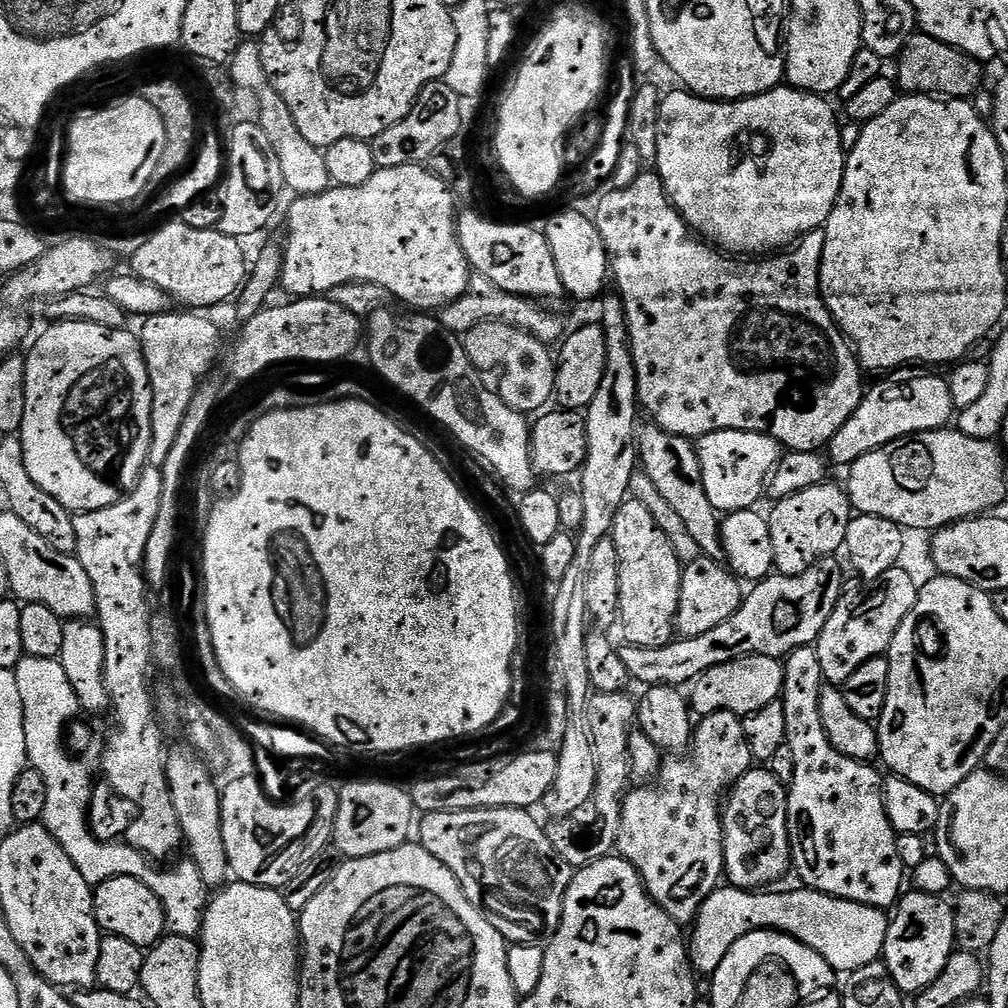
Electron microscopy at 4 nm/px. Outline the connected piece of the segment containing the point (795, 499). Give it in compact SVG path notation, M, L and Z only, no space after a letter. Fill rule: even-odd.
M825 482L818 486L810 486L798 494L794 494L785 500L775 501L776 508L767 513L766 519L770 526L770 546L774 548L774 568L779 575L797 576L814 566L819 560L832 558L845 547L847 538L847 526L854 517L852 503L848 501L847 491L833 482Z

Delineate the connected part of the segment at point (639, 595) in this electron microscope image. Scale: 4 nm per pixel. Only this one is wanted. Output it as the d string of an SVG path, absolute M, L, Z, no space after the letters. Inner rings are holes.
M629 498L618 510L612 527L614 550L618 550L618 628L624 631L624 640L638 646L662 646L671 644L676 632L676 615L678 614L678 598L682 586L682 565L678 554L674 554L674 546L670 546L670 538L658 530L658 522L650 515L650 510L642 502Z

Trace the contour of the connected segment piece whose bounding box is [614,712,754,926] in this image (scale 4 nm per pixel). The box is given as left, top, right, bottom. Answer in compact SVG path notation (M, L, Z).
M715 712L695 725L690 754L665 759L654 782L633 787L620 805L615 851L638 870L652 901L681 926L691 925L702 902L721 887L722 797L753 767L743 719L733 712Z

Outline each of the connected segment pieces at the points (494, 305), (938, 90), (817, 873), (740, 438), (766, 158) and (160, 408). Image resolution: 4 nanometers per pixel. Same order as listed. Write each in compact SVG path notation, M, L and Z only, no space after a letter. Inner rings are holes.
M473 275L468 281L466 294L458 298L454 303L439 309L438 319L447 332L463 334L470 331L474 326L486 323L487 320L497 320L503 324L513 324L524 332L529 332L534 338L549 346L555 345L561 339L560 320L543 312L539 303L525 300L523 296L515 296L490 282L485 276ZM557 339L557 340L556 340ZM556 340L556 341L555 341Z
M913 34L904 44L898 57L895 79L905 93L918 96L935 96L949 100L971 98L982 88L980 79L984 72L981 61L960 52L956 48L938 42L938 38ZM904 87L904 88L903 88Z
M815 647L794 649L794 651L788 653L783 665L784 691L782 693L782 703L786 710L786 742L790 746L790 751L794 753L794 778L788 788L788 841L792 847L792 868L794 872L800 875L799 883L803 887L812 888L816 892L825 892L828 896L837 896L850 902L869 904L875 908L885 910L891 909L902 895L900 887L903 886L904 880L906 884L906 869L902 858L898 858L898 846L896 845L898 833L892 829L892 823L886 814L886 806L884 805L885 777L883 775L879 776L872 769L873 765L871 763L846 758L846 754L838 754L838 750L834 750L834 746L830 746L830 738L826 738L826 730L822 730L822 714L818 714L818 698L826 681L822 674L822 666L818 666L818 654Z
M718 430L695 441L698 466L702 470L702 486L706 486L706 498L710 498L710 506L714 506L717 514L741 512L747 508L755 509L756 504L765 495L768 486L768 475L780 461L782 446L774 438L757 432L746 430Z
M791 86L772 88L769 92L763 92L745 100L706 100L702 96L693 96L687 90L679 91L672 92L669 96L667 93L661 99L660 109L656 112L654 168L661 182L664 183L668 199L680 211L681 218L688 223L693 233L699 234L705 241L711 242L725 253L735 254L740 258L752 258L757 254L772 254L777 250L787 249L805 232L823 229L828 223L828 216L840 193L846 159L846 144L844 148L843 142L840 141L840 124L836 121L836 112L827 104L829 101L825 97L818 96L814 92L802 92L799 88Z
M171 310L147 317L143 321L144 329L139 329L140 349L144 351L144 361L148 367L152 387L152 445L148 455L149 465L159 466L166 462L166 454L170 454L170 446L174 446L178 430L182 430L182 418L186 418L186 410L190 410L192 396L207 377L204 375L211 370L212 363L220 352L220 332L216 329L215 322L207 320L204 316L207 315L197 314L192 310Z

